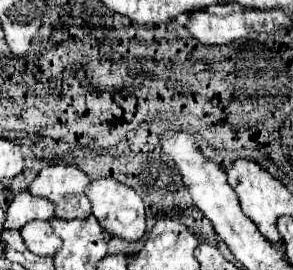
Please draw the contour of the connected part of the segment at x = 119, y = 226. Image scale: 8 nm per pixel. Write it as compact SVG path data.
M100 178L88 186L86 196L92 204L92 214L98 218L102 230L106 230L110 236L122 238L126 242L138 242L144 236L146 230L144 202L130 186L124 186L112 178Z

